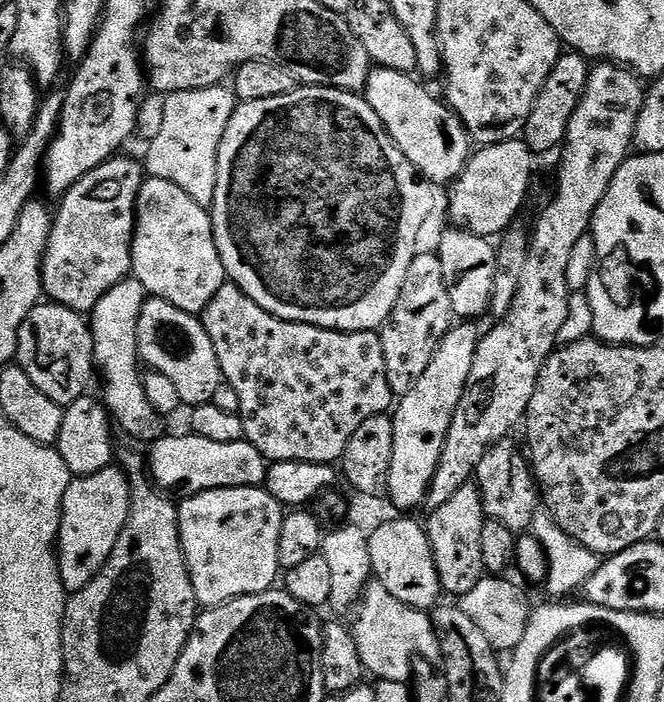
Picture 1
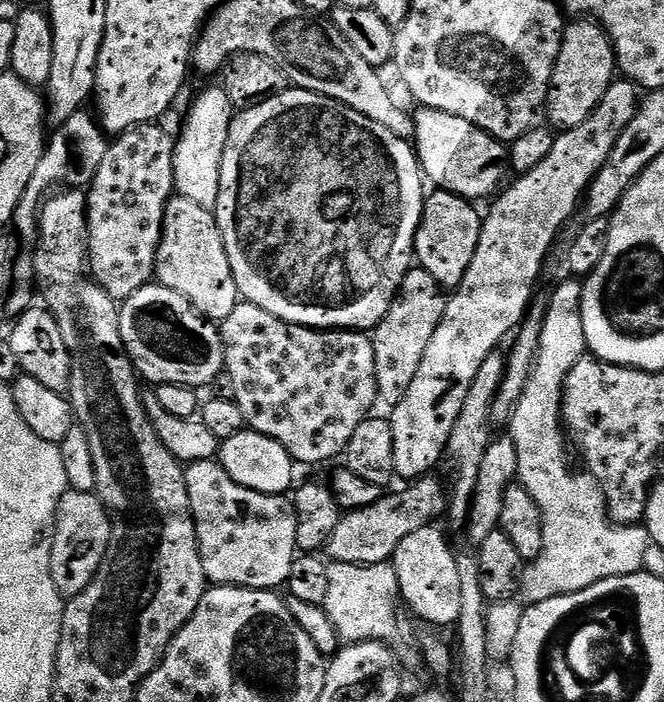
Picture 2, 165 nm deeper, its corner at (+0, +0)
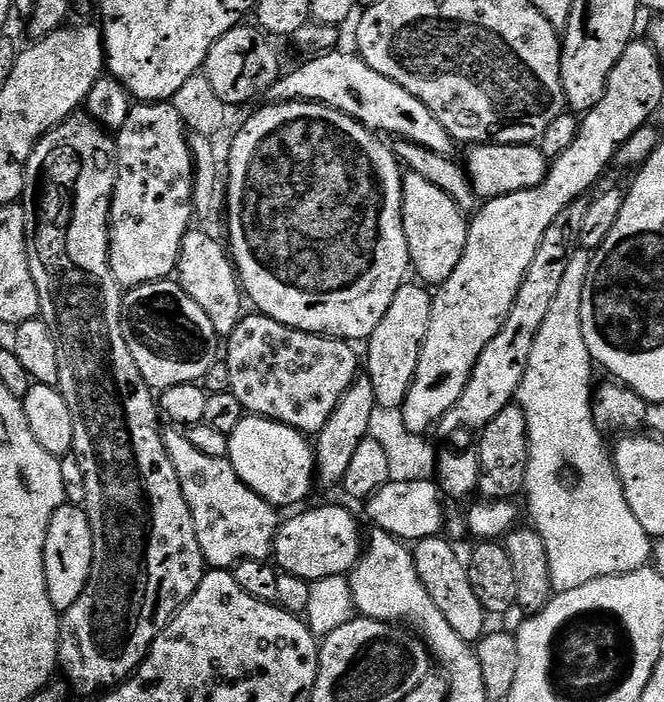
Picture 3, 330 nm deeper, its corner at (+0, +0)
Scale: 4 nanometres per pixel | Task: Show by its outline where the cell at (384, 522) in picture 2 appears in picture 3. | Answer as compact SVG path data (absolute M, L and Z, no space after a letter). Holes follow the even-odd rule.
M312 508L293 520L288 519L281 525L274 549L274 564L281 573L297 576L309 582L335 576L347 577L362 559L362 536L360 524L344 508Z

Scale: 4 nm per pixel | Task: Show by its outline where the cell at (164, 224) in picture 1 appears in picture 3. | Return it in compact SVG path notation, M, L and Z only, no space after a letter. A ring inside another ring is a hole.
M190 230L184 236L175 275L178 277L180 287L186 290L186 294L190 294L190 298L194 298L194 302L198 302L202 310L206 310L206 318L210 318L216 333L222 338L228 337L242 318L242 311L240 312L242 285L229 249L199 230Z

